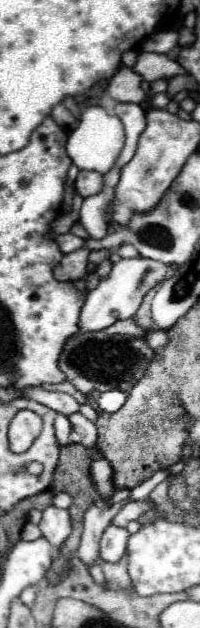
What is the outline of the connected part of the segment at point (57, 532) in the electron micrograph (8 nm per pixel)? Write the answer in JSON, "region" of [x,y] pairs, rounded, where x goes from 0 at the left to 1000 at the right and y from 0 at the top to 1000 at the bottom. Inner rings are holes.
{"region":[[[240,806],[210,815],[210,828],[200,828],[200,844],[210,854],[280,873],[300,873],[320,866],[320,860],[350,850],[350,818],[340,812],[280,809],[280,806]]]}

